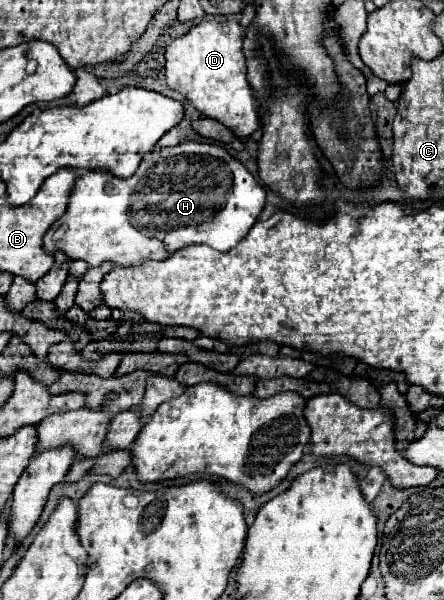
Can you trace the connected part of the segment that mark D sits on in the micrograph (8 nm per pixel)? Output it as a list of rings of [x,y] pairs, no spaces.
[[[212,19],[194,25],[186,35],[166,47],[166,83],[186,95],[192,105],[210,119],[230,127],[238,137],[250,137],[260,125],[260,103],[246,79],[242,43],[246,29],[236,19]]]

